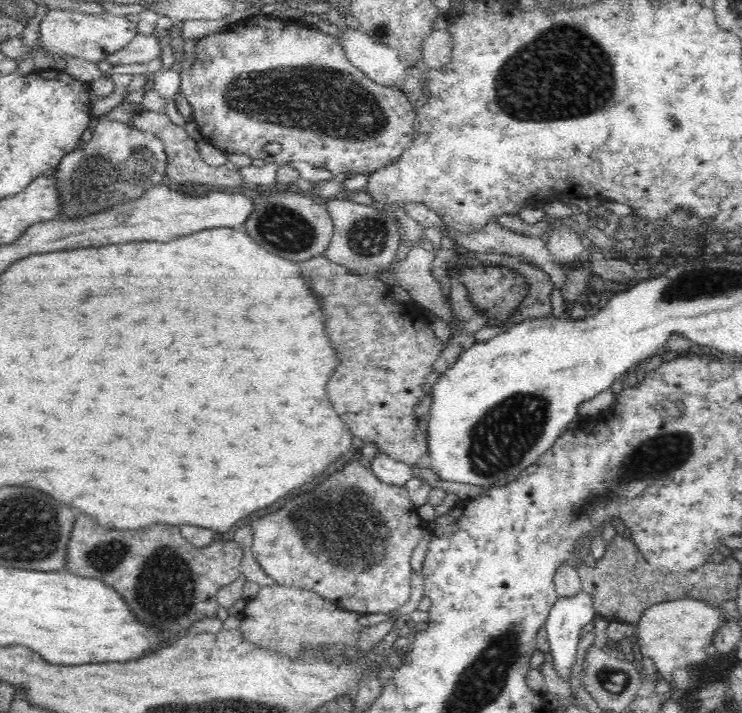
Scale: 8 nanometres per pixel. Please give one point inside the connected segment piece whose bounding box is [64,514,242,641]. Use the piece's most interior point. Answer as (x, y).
(169, 583)

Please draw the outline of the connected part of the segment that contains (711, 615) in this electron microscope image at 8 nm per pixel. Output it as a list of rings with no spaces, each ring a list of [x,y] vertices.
[[[698,599],[659,600],[644,612],[636,626],[636,637],[629,644],[635,658],[650,657],[662,676],[664,684],[676,669],[703,664],[708,657],[704,648],[712,644],[714,634],[726,622],[726,614],[720,606]]]

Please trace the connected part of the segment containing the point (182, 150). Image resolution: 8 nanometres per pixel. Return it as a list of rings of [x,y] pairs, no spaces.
[[[142,109],[134,114],[129,122],[134,128],[154,133],[162,140],[164,149],[166,149],[165,177],[172,183],[174,189],[177,189],[176,185],[178,184],[201,184],[204,186],[215,186],[220,190],[221,188],[236,188],[243,184],[243,177],[239,171],[230,170],[226,165],[215,167],[204,162],[204,159],[200,156],[200,152],[198,152],[196,140],[190,137],[190,134],[186,132],[183,126],[176,125],[174,122],[170,121],[170,118],[165,112],[152,112]]]

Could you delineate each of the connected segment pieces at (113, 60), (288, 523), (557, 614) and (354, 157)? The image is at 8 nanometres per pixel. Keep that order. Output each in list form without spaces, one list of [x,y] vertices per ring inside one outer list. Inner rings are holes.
[[[136,33],[136,36],[120,50],[116,50],[114,54],[106,56],[112,66],[120,66],[121,64],[144,64],[151,60],[157,60],[162,54],[162,46],[160,40],[154,35],[146,36]]]
[[[350,455],[348,457],[348,466],[336,474],[332,474],[328,480],[324,480],[320,486],[316,486],[314,490],[310,490],[310,494],[302,494],[294,500],[290,500],[280,512],[276,514],[268,514],[264,518],[258,518],[256,522],[252,522],[253,530],[253,557],[256,558],[262,570],[273,580],[274,583],[282,586],[290,586],[294,588],[310,589],[317,592],[326,602],[333,604],[336,608],[347,610],[348,612],[355,612],[356,614],[388,614],[394,612],[398,608],[402,608],[408,600],[410,600],[410,592],[412,586],[410,585],[410,575],[413,572],[410,567],[410,556],[418,542],[422,540],[422,529],[424,522],[420,520],[421,515],[414,506],[408,491],[405,486],[398,484],[384,484],[373,472],[371,468],[364,467],[359,459]]]
[[[580,590],[576,596],[570,596],[570,598],[558,598],[556,604],[552,606],[550,614],[548,614],[544,625],[549,640],[549,653],[552,655],[553,668],[566,683],[570,683],[572,680],[572,669],[576,664],[578,642],[580,642],[581,638],[580,630],[584,628],[585,624],[592,622],[596,615],[593,598],[583,590]]]
[[[256,13],[228,26],[227,29],[201,38],[198,40],[196,47],[198,47],[198,50],[196,50],[194,61],[188,66],[180,68],[181,86],[179,92],[184,94],[191,105],[192,116],[202,134],[203,140],[214,145],[216,149],[227,155],[244,153],[248,154],[252,160],[261,158],[266,162],[281,165],[290,164],[296,162],[296,160],[309,162],[316,168],[326,168],[338,178],[350,172],[370,176],[380,167],[384,167],[395,161],[399,156],[402,156],[402,153],[412,144],[414,136],[416,136],[416,106],[408,101],[406,94],[401,90],[374,82],[365,72],[362,72],[362,69],[350,63],[348,58],[346,58],[346,51],[344,51],[344,45],[340,41],[340,37],[326,34],[318,31],[318,29],[311,29],[308,26],[290,24],[286,18]],[[268,142],[278,142],[280,144],[280,153],[276,155],[268,154],[264,150],[264,146]]]

